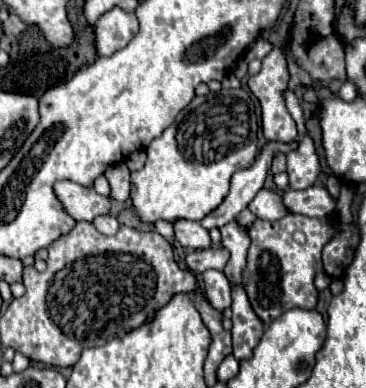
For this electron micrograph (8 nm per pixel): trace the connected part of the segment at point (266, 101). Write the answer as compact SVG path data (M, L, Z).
M273 47L271 53L263 59L263 67L257 75L251 75L247 81L251 93L259 99L261 105L261 127L267 141L293 141L297 137L297 127L293 117L285 105L285 89L287 89L287 61L279 47Z

